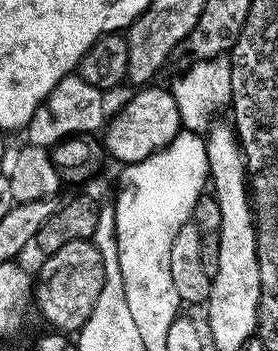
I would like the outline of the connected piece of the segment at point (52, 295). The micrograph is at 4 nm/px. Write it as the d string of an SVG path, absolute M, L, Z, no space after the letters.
M91 240L69 242L42 262L44 264L40 266L39 276L37 272L33 284L34 303L39 303L40 314L52 324L52 329L64 334L78 333L93 314L97 294L101 294L105 282L105 270L97 246Z

